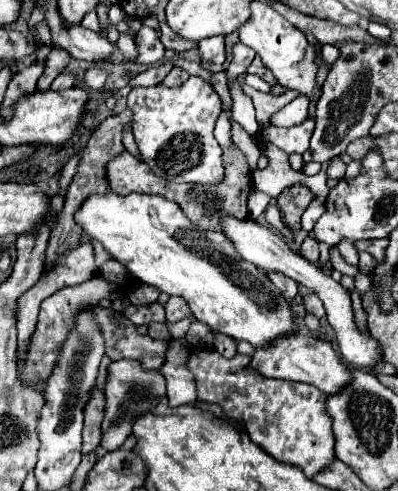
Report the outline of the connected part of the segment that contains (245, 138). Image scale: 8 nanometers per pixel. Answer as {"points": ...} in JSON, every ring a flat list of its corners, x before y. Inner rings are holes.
{"points":[[231,120,231,126,233,143,245,154,250,170,256,170,262,154,258,143,234,120]]}

